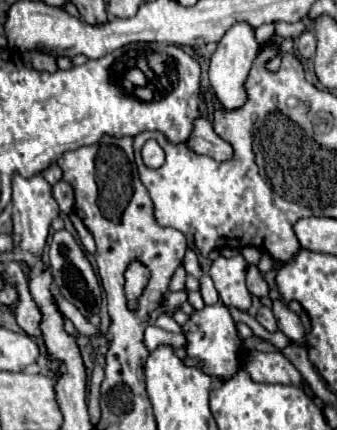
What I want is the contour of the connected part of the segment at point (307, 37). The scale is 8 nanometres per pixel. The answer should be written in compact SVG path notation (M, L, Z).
M305 30L305 32L295 40L295 46L297 46L297 50L299 50L299 54L301 54L303 58L311 58L311 56L315 54L317 38L315 38L315 34L313 34L313 32Z

